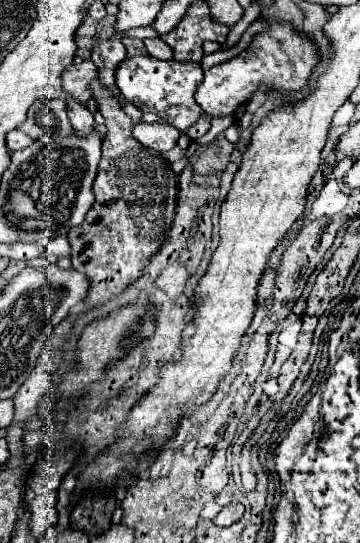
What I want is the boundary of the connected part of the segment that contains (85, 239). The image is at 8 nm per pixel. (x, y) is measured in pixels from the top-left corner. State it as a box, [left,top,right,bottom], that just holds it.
[67,79,177,311]

